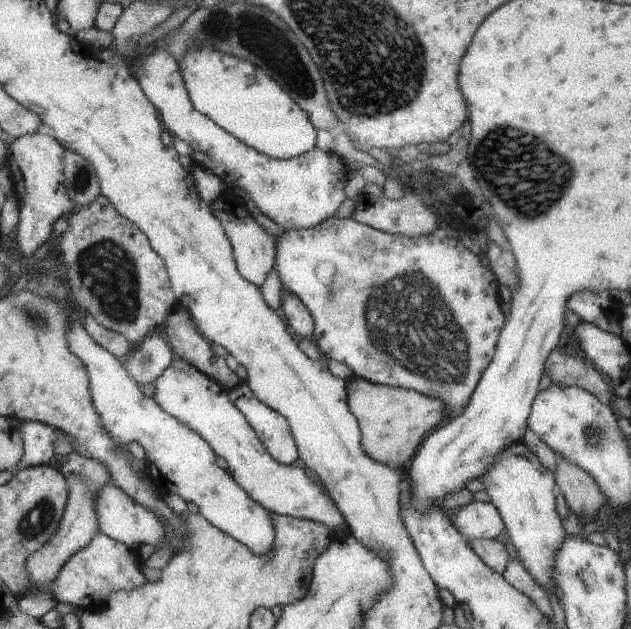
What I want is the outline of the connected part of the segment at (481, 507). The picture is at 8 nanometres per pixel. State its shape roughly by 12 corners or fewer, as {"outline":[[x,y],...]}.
{"outline":[[492,503],[453,511],[451,523],[470,539],[496,539],[504,523]]}

